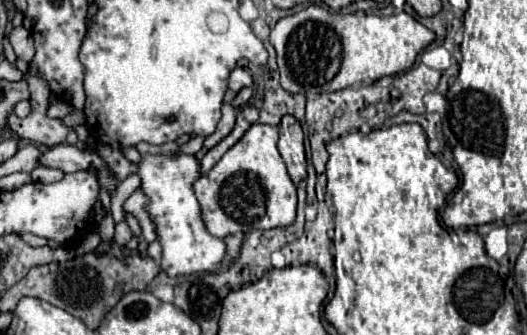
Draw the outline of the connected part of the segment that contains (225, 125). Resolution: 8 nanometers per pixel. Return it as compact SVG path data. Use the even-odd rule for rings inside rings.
M223 104L223 108L221 108L221 120L219 120L219 124L217 124L217 130L211 134L211 136L207 136L205 138L205 142L203 142L203 146L205 148L213 148L221 138L225 138L231 130L233 130L233 126L235 126L235 110L233 110L233 106L231 104Z

